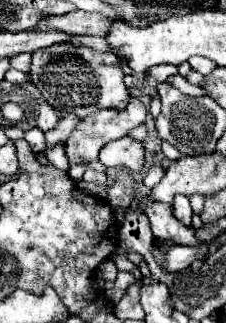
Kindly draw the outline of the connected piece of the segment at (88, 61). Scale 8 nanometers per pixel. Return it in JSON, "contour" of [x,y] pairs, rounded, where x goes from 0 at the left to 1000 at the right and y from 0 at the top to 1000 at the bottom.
{"contour":[[[257,133],[186,158],[150,158],[133,245],[159,269],[177,269],[195,307],[239,337],[336,350],[345,362],[416,356],[442,337],[549,337],[575,313],[575,288],[549,263],[549,226],[504,164],[319,146],[310,133]]]}

